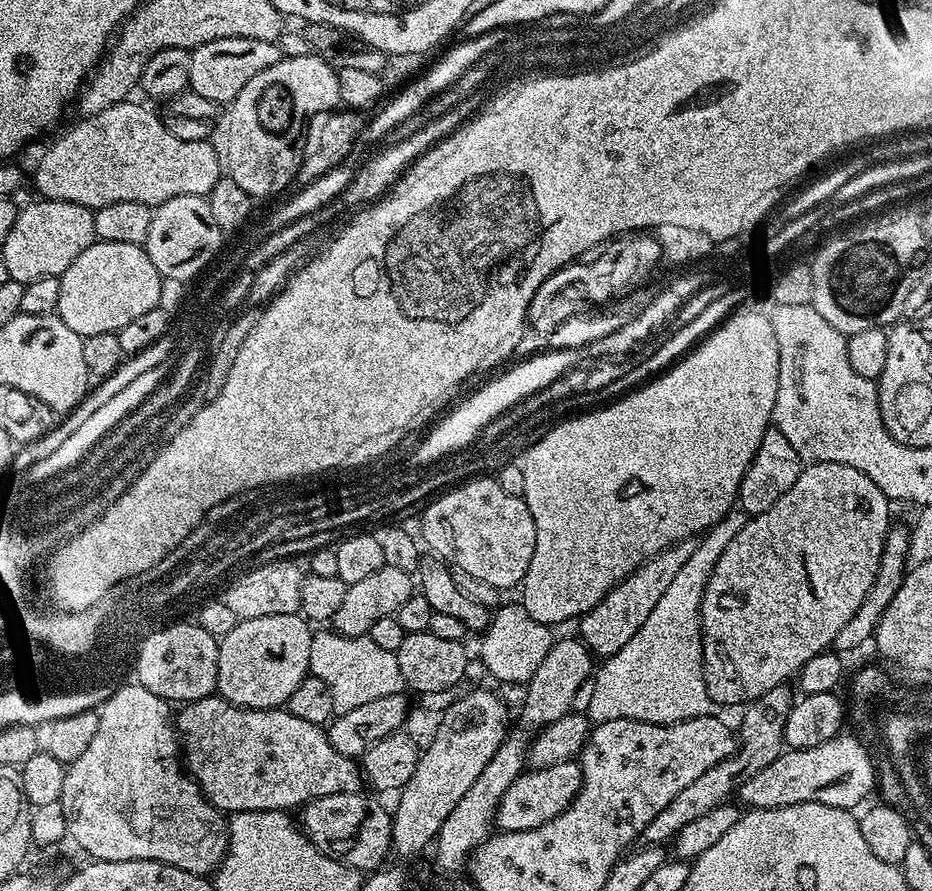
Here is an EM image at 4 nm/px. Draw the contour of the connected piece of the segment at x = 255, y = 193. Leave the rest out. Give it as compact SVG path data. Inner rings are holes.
M309 54L306 56L287 56L285 55L279 62L270 66L268 69L262 70L256 77L252 78L246 86L242 88L238 93L236 99L231 103L230 109L230 128L228 130L228 144L226 146L228 150L228 156L226 152L226 170L231 179L246 191L246 193L253 196L255 199L260 200L272 193L274 193L286 180L289 181L295 174L292 168L295 168L296 160L298 160L298 154L296 154L296 146L290 146L294 142L294 138L298 136L298 130L300 130L300 124L302 124L302 118L308 116L308 112L312 112L312 108L321 108L323 112L331 113L333 109L340 104L340 78L337 69L333 67L331 63L323 55Z

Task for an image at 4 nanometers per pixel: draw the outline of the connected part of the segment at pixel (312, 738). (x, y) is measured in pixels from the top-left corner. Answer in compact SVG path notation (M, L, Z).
M219 694L204 696L201 700L193 700L185 703L180 713L175 713L174 728L182 737L182 744L188 747L188 764L186 760L186 771L198 787L202 794L210 801L222 814L234 812L283 812L285 810L299 809L307 802L318 799L320 796L338 794L339 792L355 792L362 784L362 768L353 757L346 754L338 754L334 746L328 740L327 731L321 725L314 722L302 722L302 718L294 718L283 707L279 708L243 708L241 704L232 704Z

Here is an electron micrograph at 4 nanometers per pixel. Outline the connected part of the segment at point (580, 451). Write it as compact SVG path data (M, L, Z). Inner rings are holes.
M737 311L728 317L719 328L708 333L683 358L675 361L667 370L661 371L655 378L635 387L631 392L603 405L595 410L576 414L573 420L564 420L556 424L537 444L528 448L528 453L522 459L526 490L523 497L530 510L530 518L534 518L536 545L534 558L530 558L530 566L522 581L524 600L522 607L530 617L538 622L559 626L564 621L580 618L603 596L622 582L627 576L642 566L652 555L658 554L664 548L671 547L682 539L699 537L715 526L720 519L733 511L740 494L740 483L772 424L772 411L776 405L778 394L778 374L780 359L778 358L778 338L774 338L774 326L771 319L760 312Z

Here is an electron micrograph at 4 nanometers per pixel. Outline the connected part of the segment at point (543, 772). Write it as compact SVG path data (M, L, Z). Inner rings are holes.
M575 759L563 760L548 768L533 767L521 772L517 780L510 782L498 802L495 827L501 832L521 832L550 822L550 818L556 818L562 810L566 810L566 806L570 806L572 799L580 793L583 780L582 770Z

